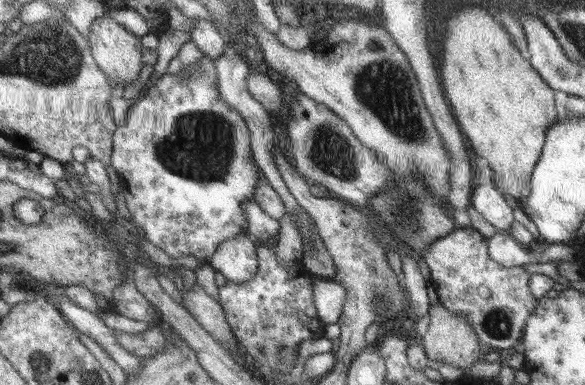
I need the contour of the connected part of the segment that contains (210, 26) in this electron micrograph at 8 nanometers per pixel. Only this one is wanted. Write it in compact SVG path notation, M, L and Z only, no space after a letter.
M195 19L195 24L191 41L205 56L212 59L222 56L227 40L222 29L209 20Z

